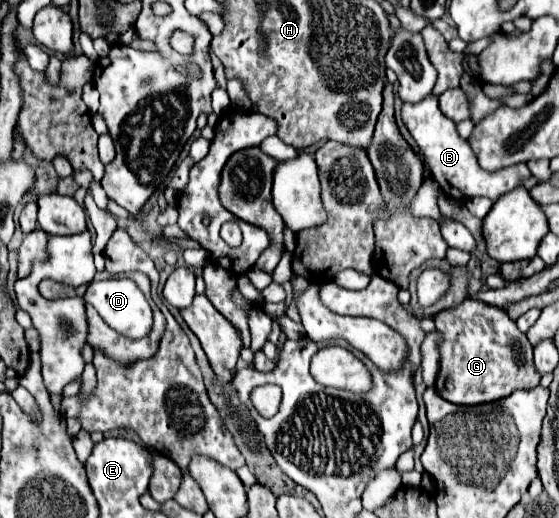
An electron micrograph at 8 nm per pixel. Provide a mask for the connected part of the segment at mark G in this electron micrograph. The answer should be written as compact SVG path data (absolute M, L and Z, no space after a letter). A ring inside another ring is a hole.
M465 298L461 306L439 312L435 324L443 336L439 350L441 368L435 382L441 398L473 406L495 402L507 398L513 390L531 390L539 384L541 376L533 366L533 346L505 310L477 302L477 298Z

